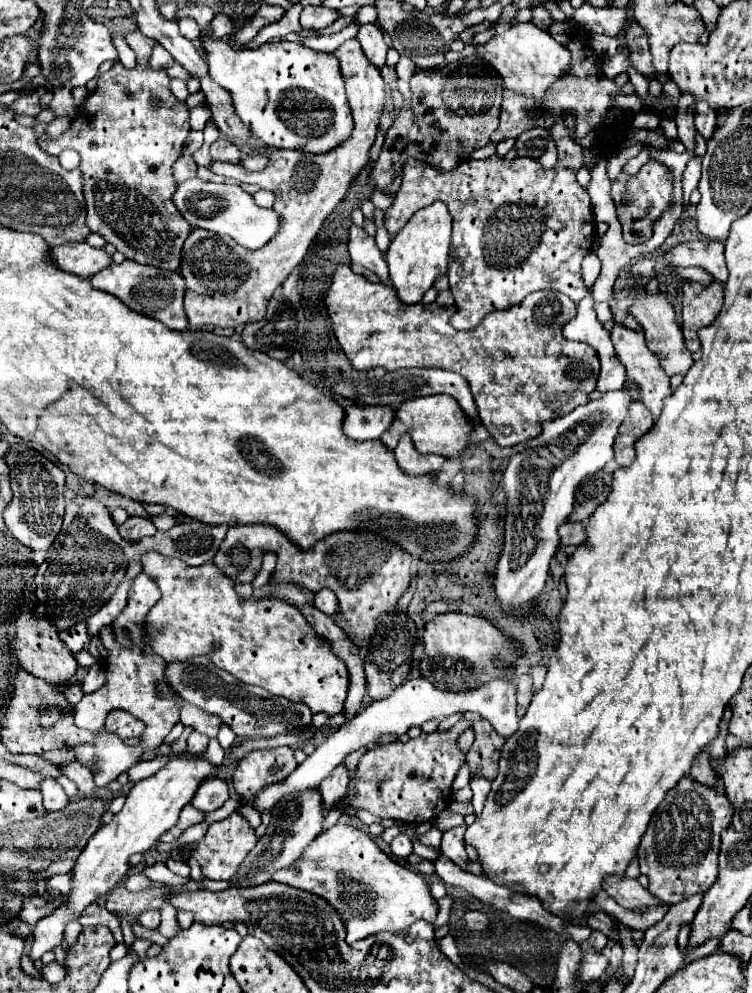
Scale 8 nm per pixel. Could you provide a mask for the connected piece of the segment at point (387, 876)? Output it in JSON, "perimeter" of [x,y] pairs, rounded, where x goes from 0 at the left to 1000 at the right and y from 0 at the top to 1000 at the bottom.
{"perimeter":[[[447,829],[444,833],[428,837],[403,858],[400,863],[387,872],[372,875],[362,881],[362,887],[386,891],[386,893],[396,893],[412,899],[420,899],[426,903],[431,903],[455,923],[457,930],[463,934],[463,950],[471,950],[476,946],[484,946],[495,940],[503,938],[532,938],[540,936],[543,932],[548,932],[556,925],[564,925],[569,930],[577,930],[580,919],[582,919],[582,911],[574,905],[566,887],[561,885],[561,881],[551,879],[548,875],[527,869],[524,865],[519,865],[495,845],[489,839],[468,833],[468,831],[455,831]]]}

